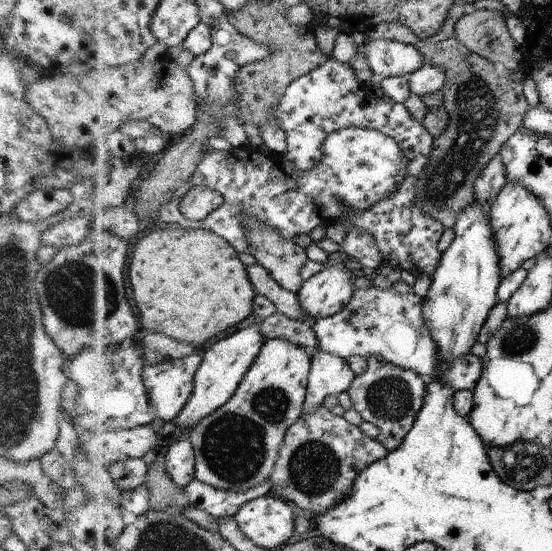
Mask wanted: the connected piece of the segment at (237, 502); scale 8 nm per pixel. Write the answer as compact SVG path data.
M195 479L186 487L187 495L193 505L201 510L206 510L209 514L216 516L220 521L230 519L250 503L259 497L264 497L273 493L273 481L267 480L266 483L259 484L251 488L249 492L237 492L237 490L223 490L215 488L207 482Z

